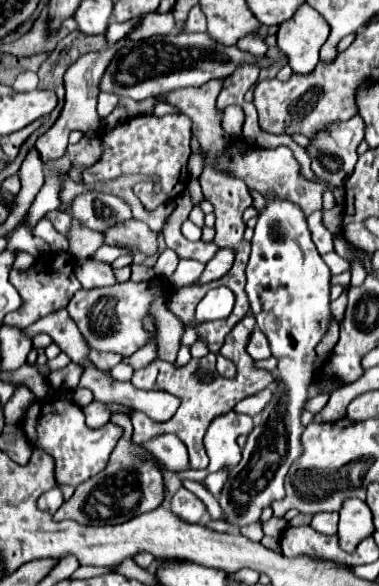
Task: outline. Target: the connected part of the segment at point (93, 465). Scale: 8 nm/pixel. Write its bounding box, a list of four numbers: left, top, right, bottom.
[20,398,124,486]

